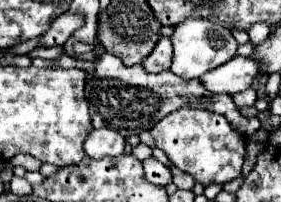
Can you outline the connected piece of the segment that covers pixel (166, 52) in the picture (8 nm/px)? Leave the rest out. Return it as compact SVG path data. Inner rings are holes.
M160 38L154 50L150 52L150 56L142 60L142 68L152 74L164 72L170 68L170 58L172 58L172 42L170 38Z

